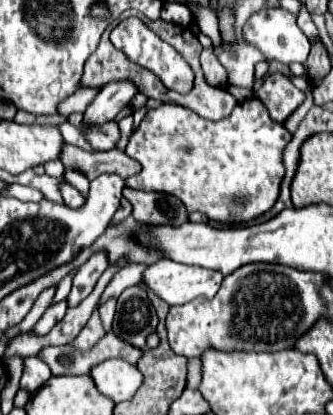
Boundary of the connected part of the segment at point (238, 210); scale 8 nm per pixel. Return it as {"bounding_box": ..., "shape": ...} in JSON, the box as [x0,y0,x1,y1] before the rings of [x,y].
{"bounding_box":[125,97,291,223],"shape":[[[255,97],[239,103],[233,113],[221,121],[207,121],[181,105],[163,103],[145,115],[125,147],[125,153],[141,165],[141,171],[129,177],[125,185],[141,191],[173,193],[185,203],[189,213],[201,211],[217,223],[247,223],[275,205],[279,197],[279,185],[285,175],[283,149],[289,141],[291,133],[281,123],[275,123],[269,117],[267,107]]]}

